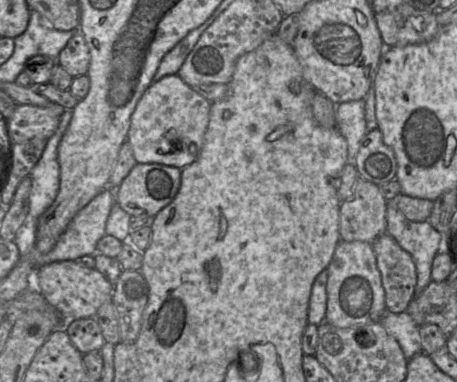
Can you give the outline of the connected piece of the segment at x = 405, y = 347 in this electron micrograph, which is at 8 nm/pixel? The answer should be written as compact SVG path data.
M406 311L386 312L379 323L397 340L407 360L422 352L419 326Z

